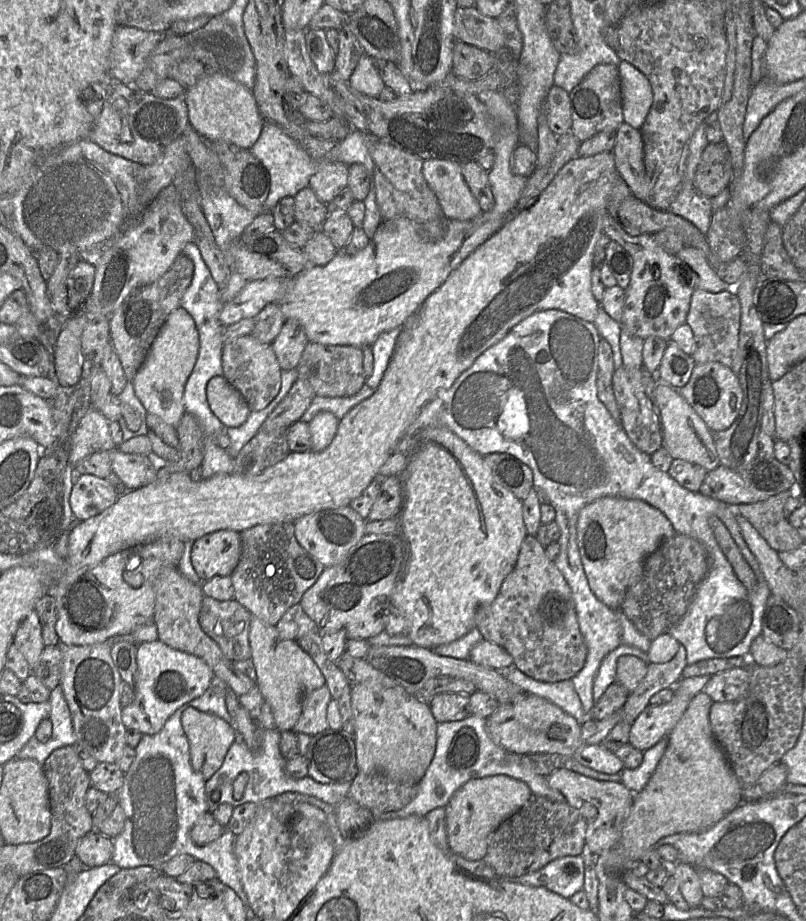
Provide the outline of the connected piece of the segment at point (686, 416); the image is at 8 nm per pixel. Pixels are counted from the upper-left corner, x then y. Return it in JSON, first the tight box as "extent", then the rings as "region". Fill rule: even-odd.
{"extent":[653,382,720,471],"region":[[[663,382],[657,383],[653,396],[654,404],[658,406],[661,416],[662,446],[669,451],[672,458],[697,464],[707,471],[718,467],[720,461],[713,442],[712,431],[683,396],[672,386]]]}

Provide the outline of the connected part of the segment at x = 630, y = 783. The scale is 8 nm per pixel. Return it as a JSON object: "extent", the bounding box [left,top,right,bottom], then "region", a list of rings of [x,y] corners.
{"extent":[620,736,668,794],"region":[[[665,736],[656,745],[643,751],[641,764],[634,769],[624,768],[620,773],[620,782],[634,794],[642,791],[659,764],[667,745],[668,736]]]}

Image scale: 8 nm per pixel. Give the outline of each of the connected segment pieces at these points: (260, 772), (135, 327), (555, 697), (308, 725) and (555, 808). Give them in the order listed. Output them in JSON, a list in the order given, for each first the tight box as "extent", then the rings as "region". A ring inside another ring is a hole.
[{"extent":[205,729,352,812],"region":[[[277,729],[263,730],[262,747],[258,752],[252,752],[244,740],[233,742],[230,746],[221,767],[205,782],[205,794],[209,812],[215,810],[220,804],[227,803],[233,807],[245,803],[262,803],[286,792],[295,792],[313,796],[332,806],[337,805],[347,797],[352,782],[338,784],[321,784],[306,776],[303,779],[291,778],[285,770],[286,761],[280,752],[280,731]],[[245,773],[248,781],[240,799],[233,796],[233,784],[237,777]]]},{"extent":[110,253,194,381],"region":[[[180,253],[169,269],[156,281],[136,289],[110,315],[110,343],[117,353],[127,381],[132,381],[168,315],[180,307],[180,301],[192,281],[194,264]]]},{"extent":[498,666,589,724],"region":[[[514,666],[498,670],[507,680],[516,685],[523,693],[542,697],[560,707],[564,712],[574,717],[579,724],[583,724],[589,717],[583,709],[578,694],[571,680],[548,683],[535,680]]]},{"extent":[292,685,331,736],"region":[[[326,685],[307,694],[302,702],[301,715],[292,730],[296,734],[314,736],[329,728],[326,713],[331,700],[331,693]]]},{"extent":[484,794,588,877],"region":[[[532,794],[522,808],[495,831],[484,859],[498,877],[520,877],[557,858],[583,855],[587,827],[588,823],[580,811],[566,801],[551,801]]]}]

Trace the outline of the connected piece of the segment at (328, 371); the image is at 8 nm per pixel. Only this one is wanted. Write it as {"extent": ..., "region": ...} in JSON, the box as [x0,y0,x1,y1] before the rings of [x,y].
{"extent":[296,342,365,397],"region":[[[308,342],[296,368],[298,377],[306,379],[316,395],[343,397],[356,394],[365,384],[362,348],[351,345],[324,345]]]}

